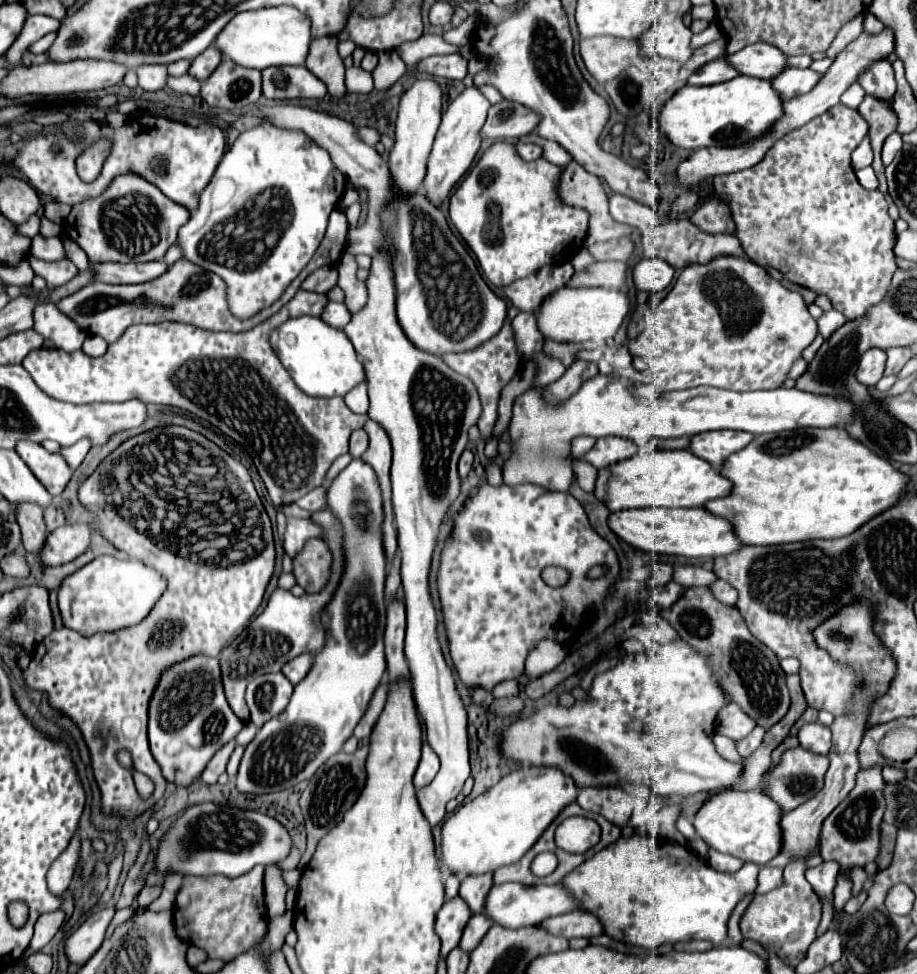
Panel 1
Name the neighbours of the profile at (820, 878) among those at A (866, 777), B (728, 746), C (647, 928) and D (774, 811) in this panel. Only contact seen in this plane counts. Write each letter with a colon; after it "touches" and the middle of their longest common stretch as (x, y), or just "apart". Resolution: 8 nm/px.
A: touches (836, 862)
B: apart
C: apart
D: apart

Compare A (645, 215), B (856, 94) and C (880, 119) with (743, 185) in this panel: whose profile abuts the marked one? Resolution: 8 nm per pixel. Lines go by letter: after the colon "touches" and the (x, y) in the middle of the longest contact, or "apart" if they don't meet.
A: apart
B: touches (848, 106)
C: touches (887, 203)

